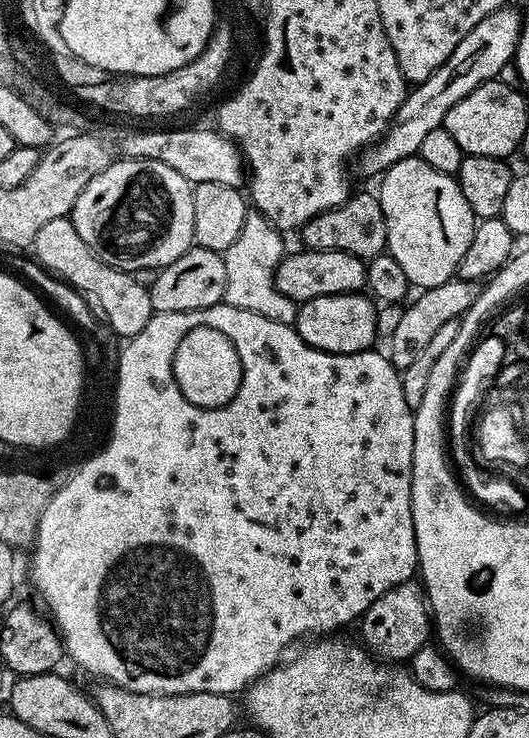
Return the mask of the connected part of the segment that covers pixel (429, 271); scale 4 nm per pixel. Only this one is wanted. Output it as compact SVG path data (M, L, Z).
M415 155L387 168L378 183L388 235L386 252L402 266L409 285L416 287L417 284L417 289L423 290L453 279L460 271L462 254L466 254L478 223L456 177L426 166L426 162Z

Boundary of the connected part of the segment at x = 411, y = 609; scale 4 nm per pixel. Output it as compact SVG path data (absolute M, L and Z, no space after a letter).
M409 582L386 590L386 594L382 594L382 598L371 604L360 617L358 627L363 647L367 648L377 660L411 661L412 656L418 654L418 650L422 650L425 644L429 643L434 632L423 587L419 583Z

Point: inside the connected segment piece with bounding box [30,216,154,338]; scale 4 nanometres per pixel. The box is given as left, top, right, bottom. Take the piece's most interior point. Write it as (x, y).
(58, 248)

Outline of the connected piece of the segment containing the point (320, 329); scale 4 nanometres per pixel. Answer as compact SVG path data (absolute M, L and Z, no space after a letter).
M347 292L337 296L323 296L305 300L299 305L294 327L297 334L310 347L323 352L333 352L334 354L367 352L375 345L372 343L378 340L376 310L377 305L364 294Z

